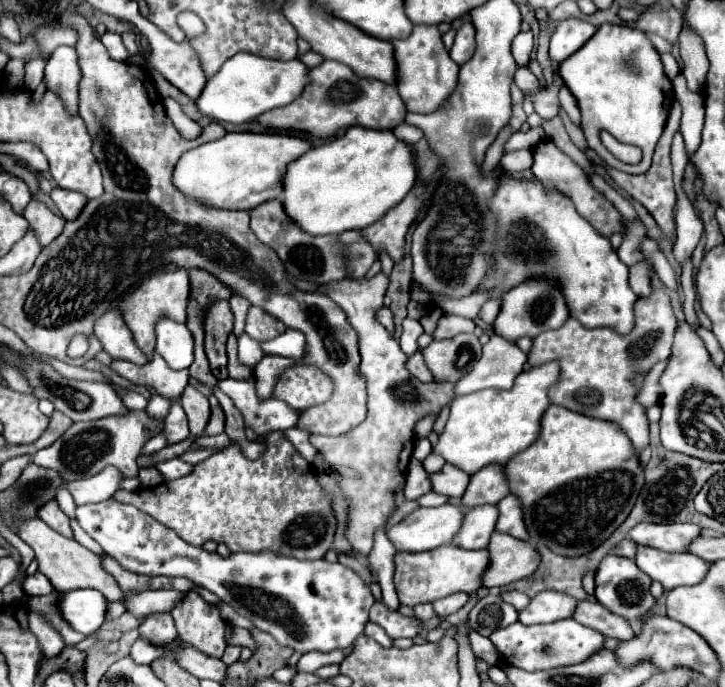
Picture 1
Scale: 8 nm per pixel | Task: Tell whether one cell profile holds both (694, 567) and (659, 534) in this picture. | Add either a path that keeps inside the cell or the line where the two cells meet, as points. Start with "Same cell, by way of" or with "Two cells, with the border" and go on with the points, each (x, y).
Two cells, with the border (639, 546), (643, 545), (648, 547), (655, 547), (656, 549), (661, 549), (662, 551), (669, 551), (672, 553), (689, 552)

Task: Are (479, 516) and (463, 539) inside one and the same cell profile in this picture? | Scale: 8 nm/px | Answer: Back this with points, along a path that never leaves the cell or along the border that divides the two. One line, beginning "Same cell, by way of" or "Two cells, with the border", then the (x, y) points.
Same cell, by way of (475, 528)

